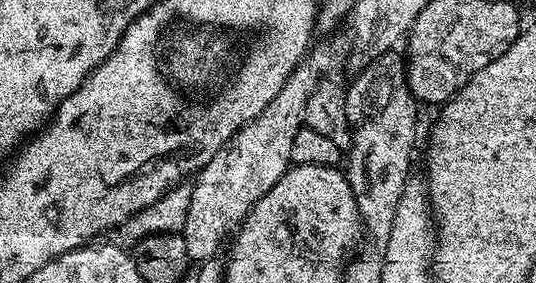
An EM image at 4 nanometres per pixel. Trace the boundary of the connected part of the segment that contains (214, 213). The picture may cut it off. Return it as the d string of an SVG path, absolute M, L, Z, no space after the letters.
M315 43L284 82L280 94L252 122L248 122L200 169L190 190L190 205L184 235L191 261L206 262L227 239L235 222L241 222L260 197L285 174L292 164L292 141L304 126L306 103L323 79L342 60L334 44Z

